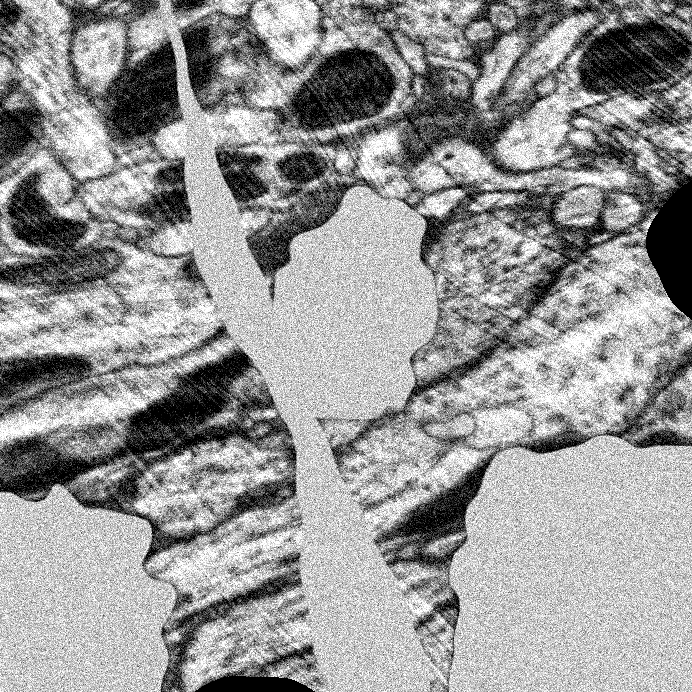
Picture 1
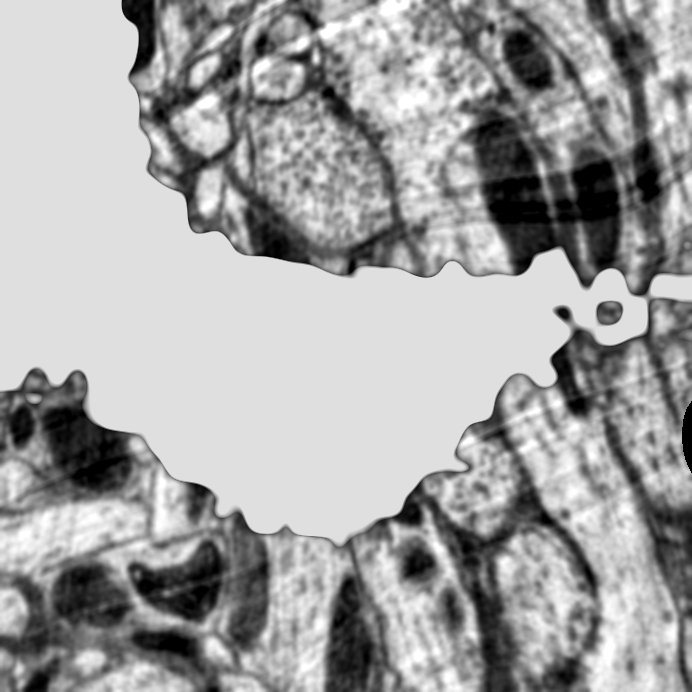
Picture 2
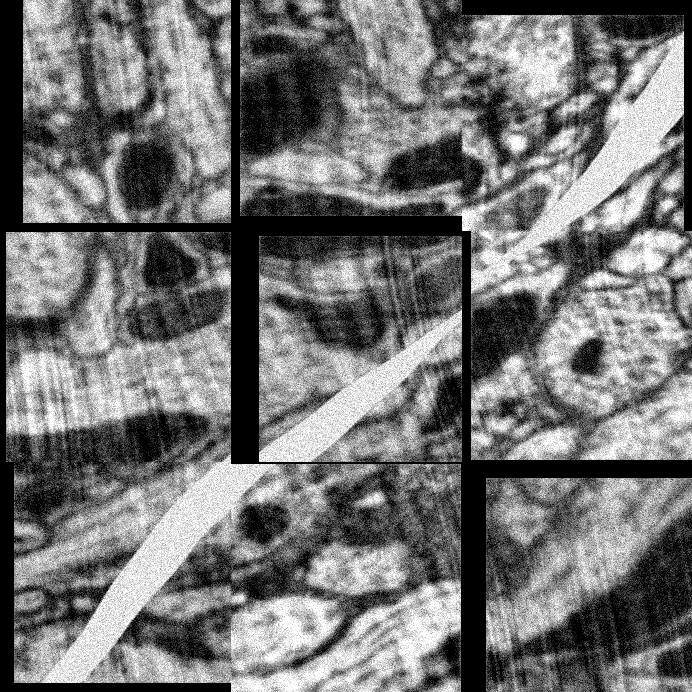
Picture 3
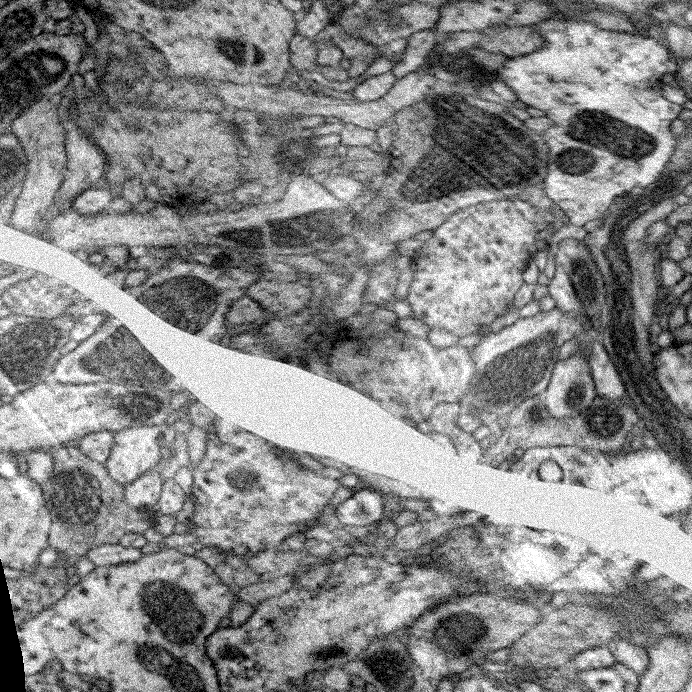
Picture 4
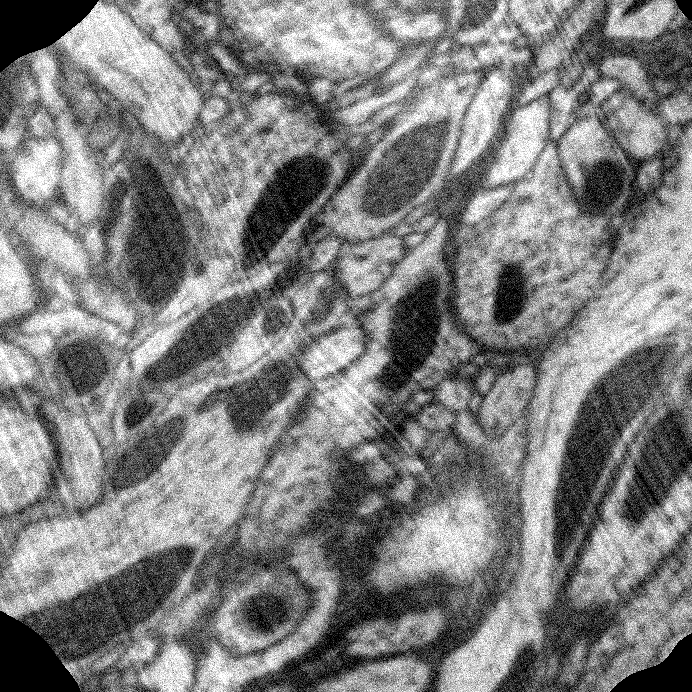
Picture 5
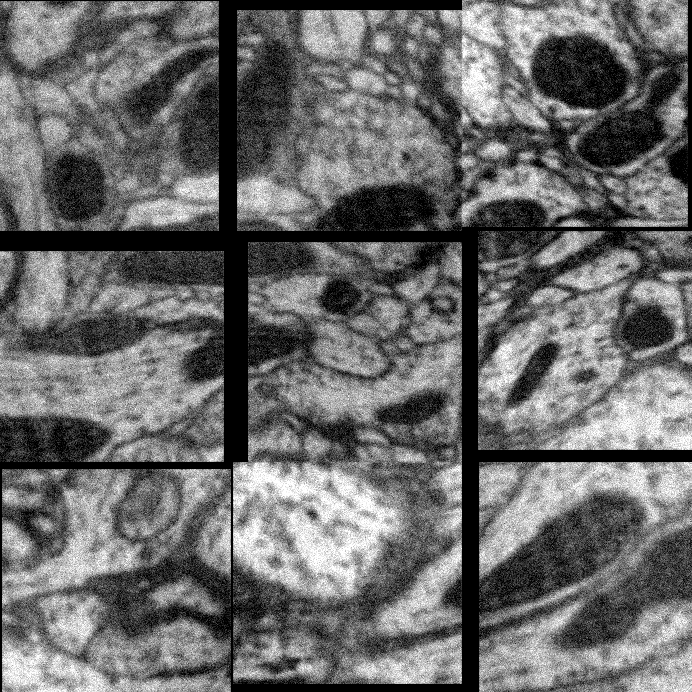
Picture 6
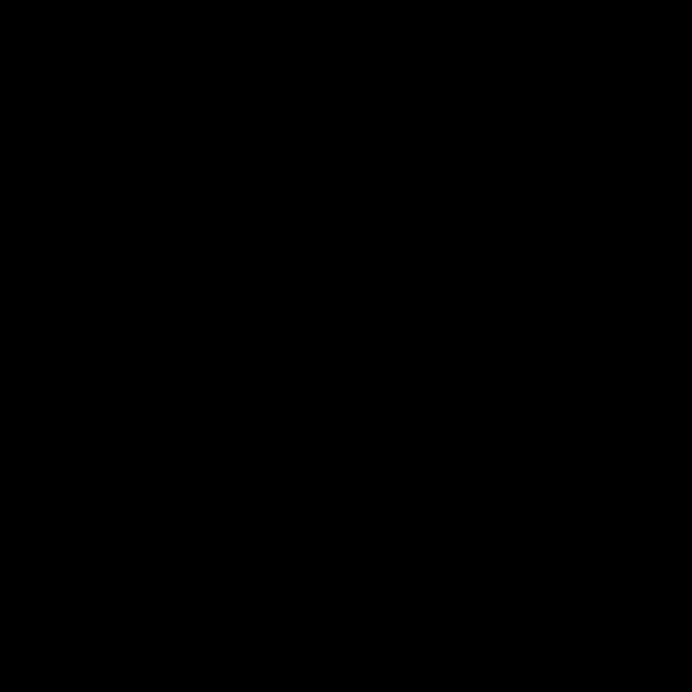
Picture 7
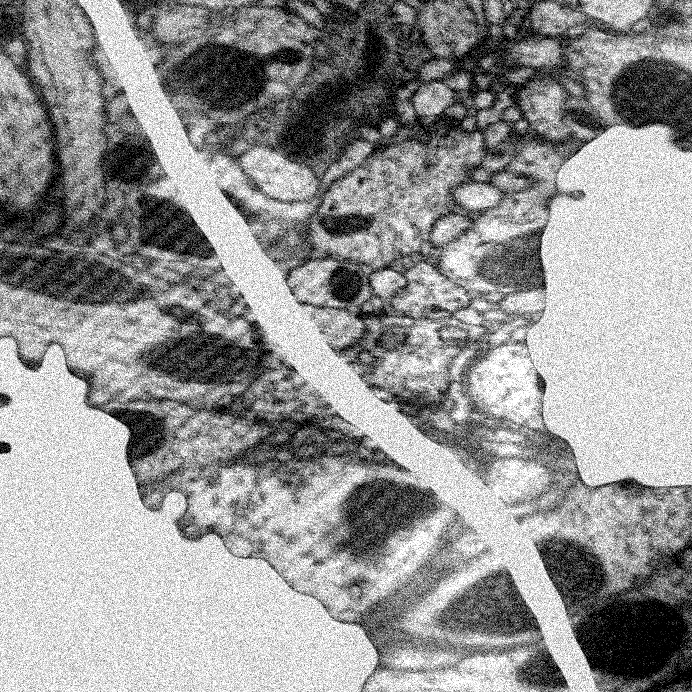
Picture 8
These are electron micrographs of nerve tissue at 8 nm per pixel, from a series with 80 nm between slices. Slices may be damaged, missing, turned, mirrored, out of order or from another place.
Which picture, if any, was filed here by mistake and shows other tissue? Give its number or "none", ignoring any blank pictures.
4

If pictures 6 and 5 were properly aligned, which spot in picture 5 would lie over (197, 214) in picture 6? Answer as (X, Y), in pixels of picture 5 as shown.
(175, 333)

